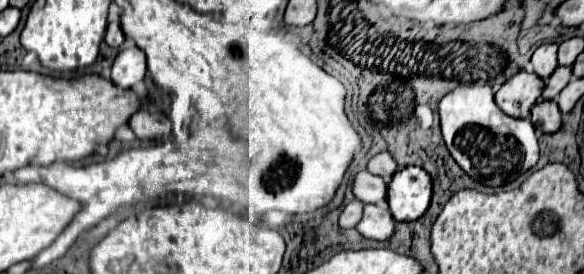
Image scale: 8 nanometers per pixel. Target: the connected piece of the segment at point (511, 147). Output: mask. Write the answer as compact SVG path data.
M463 84L453 88L449 94L445 94L439 102L439 120L441 120L441 132L443 140L455 158L455 162L475 180L487 186L501 186L509 180L515 180L519 174L527 172L531 166L537 164L539 160L539 146L537 146L537 136L531 120L511 120L505 112L499 112L499 106L493 100L493 90L489 84Z

